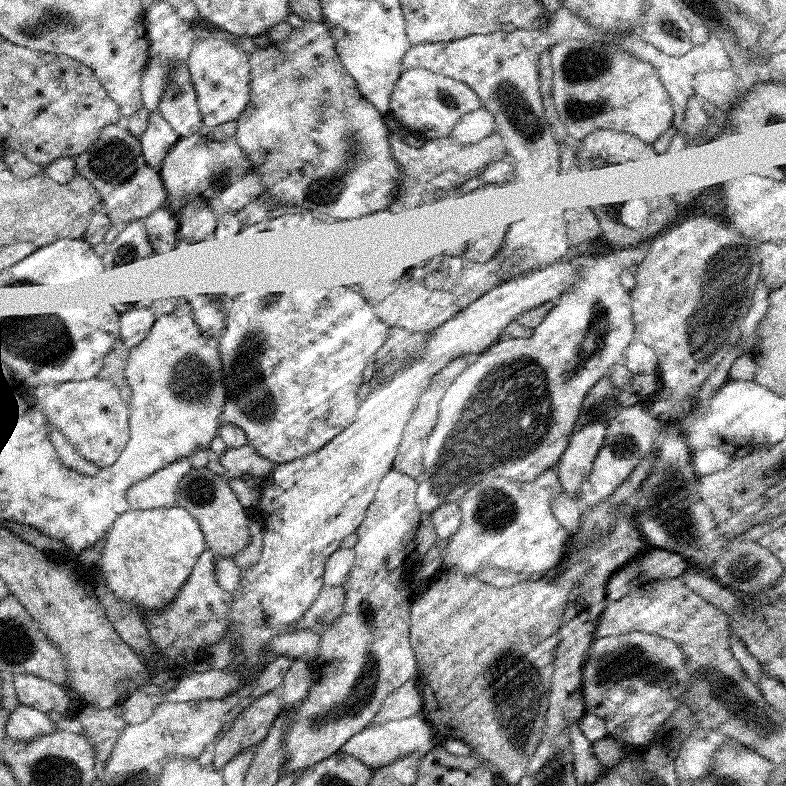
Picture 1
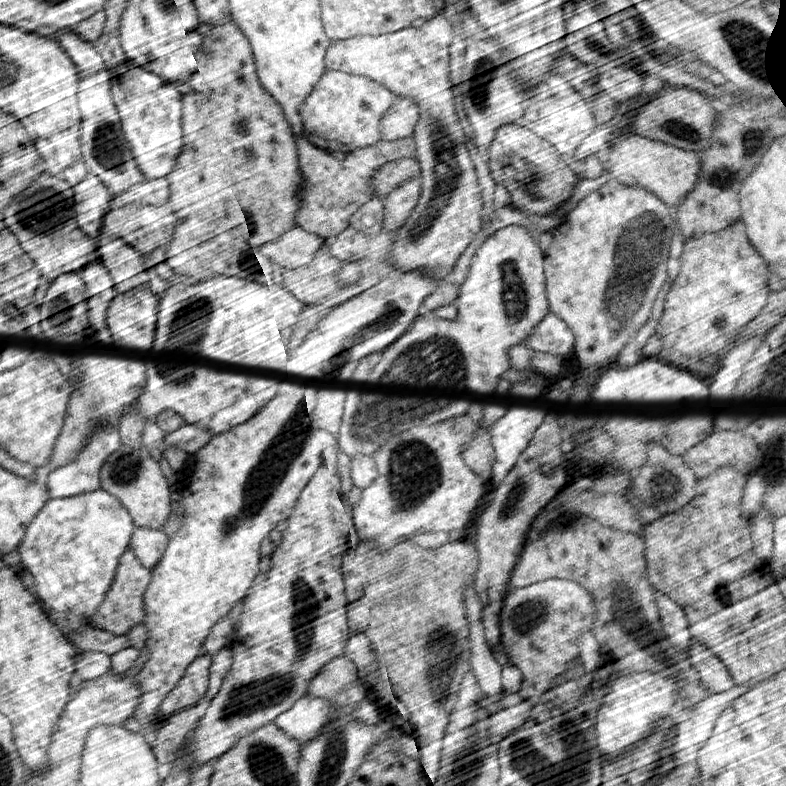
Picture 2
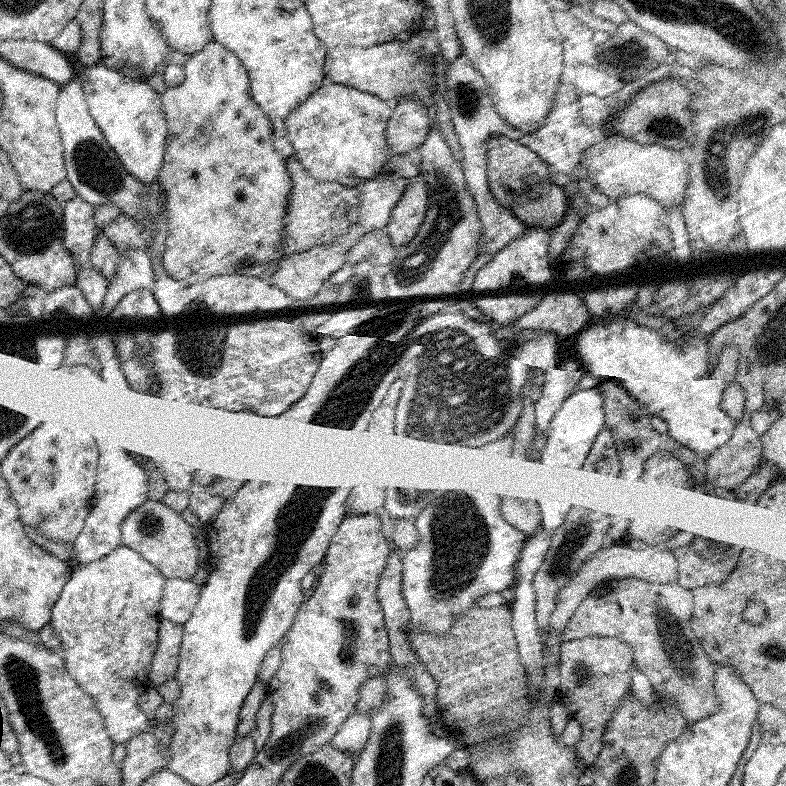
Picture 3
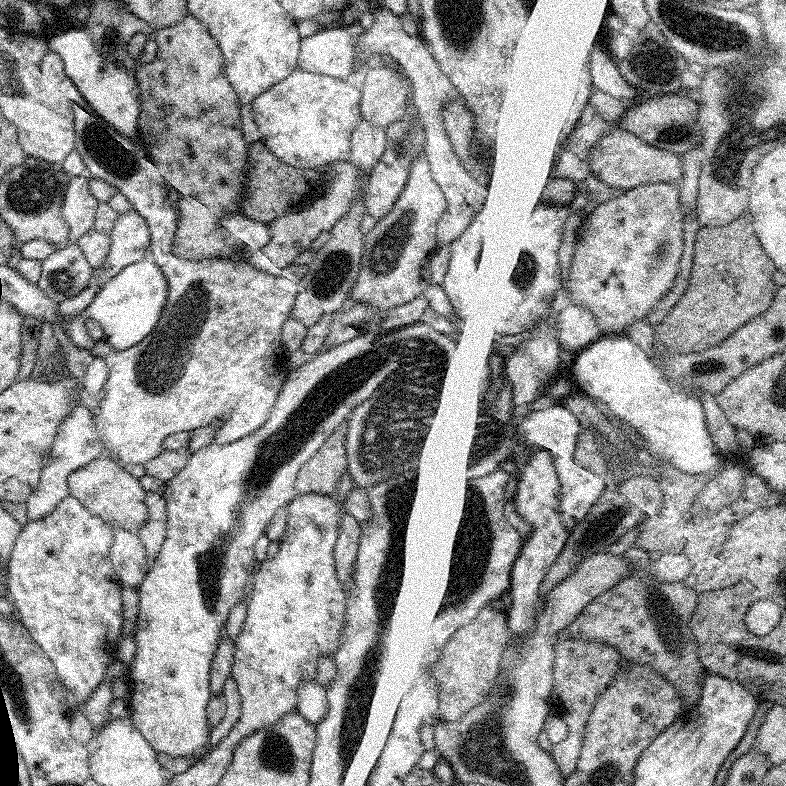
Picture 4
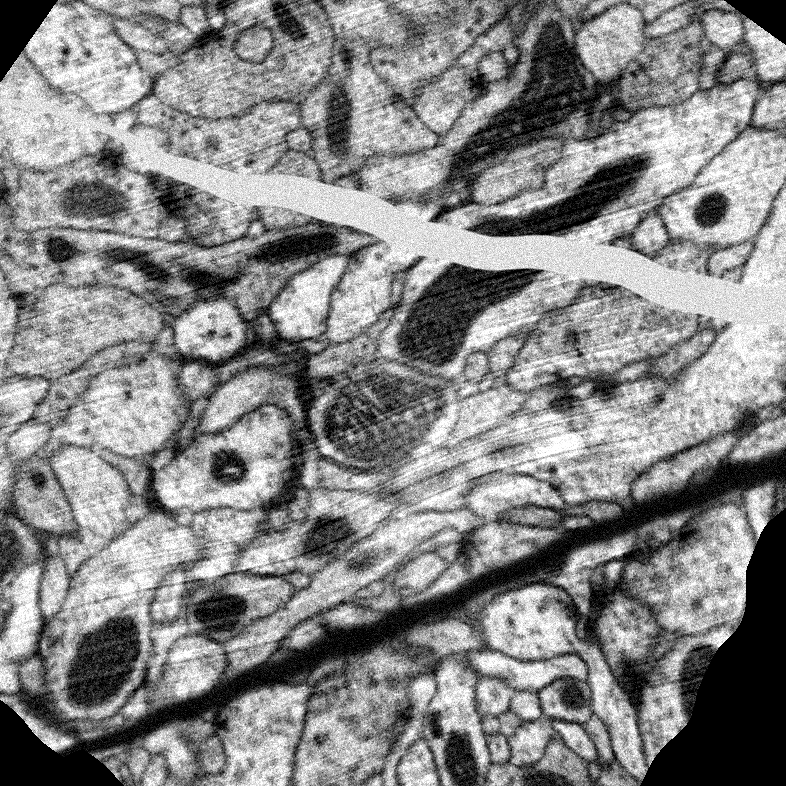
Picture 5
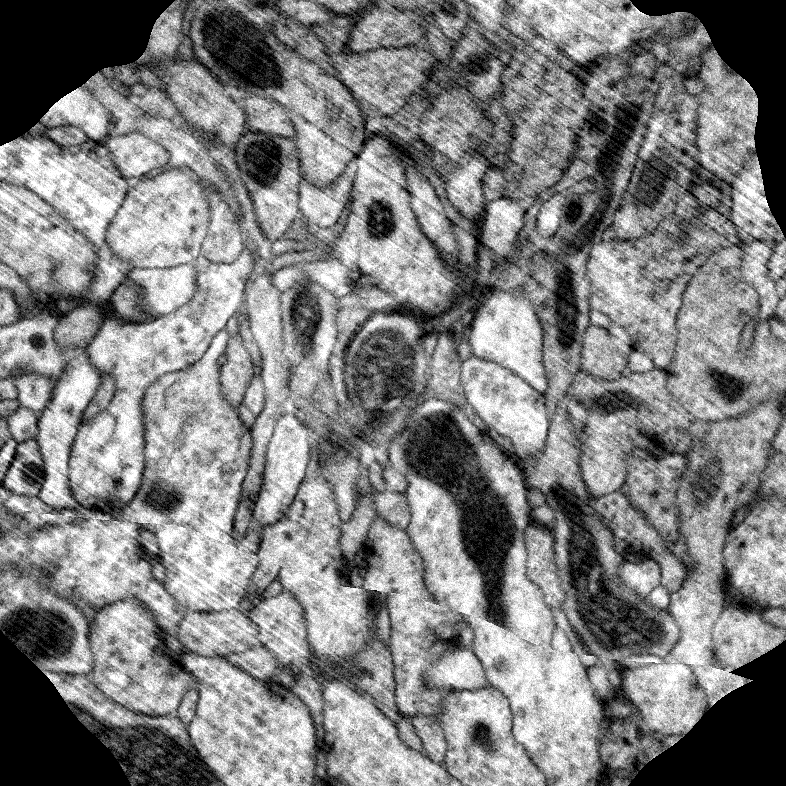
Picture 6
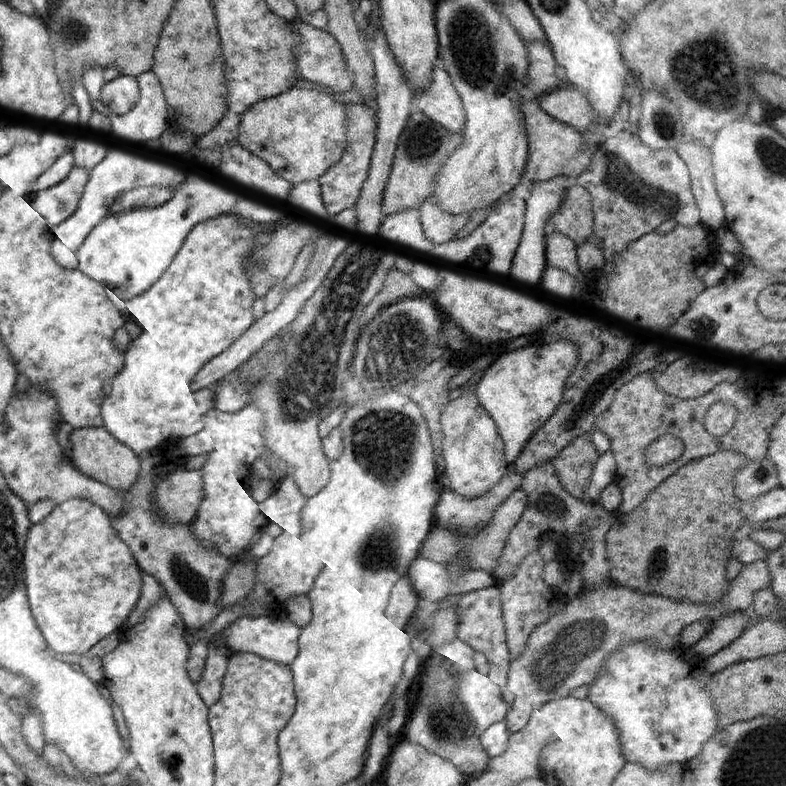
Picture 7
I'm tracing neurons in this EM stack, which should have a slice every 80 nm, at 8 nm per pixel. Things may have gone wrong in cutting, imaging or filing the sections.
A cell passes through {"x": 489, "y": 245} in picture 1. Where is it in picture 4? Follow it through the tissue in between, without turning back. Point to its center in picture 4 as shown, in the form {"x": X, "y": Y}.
{"x": 404, "y": 142}

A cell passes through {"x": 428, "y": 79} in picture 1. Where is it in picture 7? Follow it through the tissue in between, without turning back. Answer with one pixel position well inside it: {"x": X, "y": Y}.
{"x": 302, "y": 134}

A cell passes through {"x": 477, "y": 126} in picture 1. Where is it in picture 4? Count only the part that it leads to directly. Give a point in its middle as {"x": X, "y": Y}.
{"x": 383, "y": 102}

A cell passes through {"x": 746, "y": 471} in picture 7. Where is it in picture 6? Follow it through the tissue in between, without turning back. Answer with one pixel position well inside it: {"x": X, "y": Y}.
{"x": 755, "y": 269}

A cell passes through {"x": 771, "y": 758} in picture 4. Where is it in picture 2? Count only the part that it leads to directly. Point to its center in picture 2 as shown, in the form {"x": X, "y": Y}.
{"x": 712, "y": 674}

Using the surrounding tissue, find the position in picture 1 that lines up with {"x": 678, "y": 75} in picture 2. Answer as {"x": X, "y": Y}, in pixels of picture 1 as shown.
{"x": 758, "y": 68}

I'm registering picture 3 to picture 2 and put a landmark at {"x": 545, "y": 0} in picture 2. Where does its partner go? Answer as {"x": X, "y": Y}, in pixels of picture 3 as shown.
{"x": 536, "y": 14}

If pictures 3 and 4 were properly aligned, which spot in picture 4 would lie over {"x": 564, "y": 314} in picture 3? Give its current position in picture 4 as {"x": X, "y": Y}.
{"x": 572, "y": 339}

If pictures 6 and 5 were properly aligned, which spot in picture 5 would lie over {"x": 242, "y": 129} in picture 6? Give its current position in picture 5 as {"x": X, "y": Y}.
{"x": 188, "y": 643}

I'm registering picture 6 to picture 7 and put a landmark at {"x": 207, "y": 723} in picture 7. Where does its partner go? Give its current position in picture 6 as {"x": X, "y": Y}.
{"x": 446, "y": 772}

